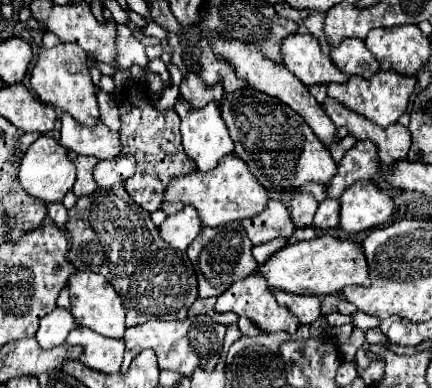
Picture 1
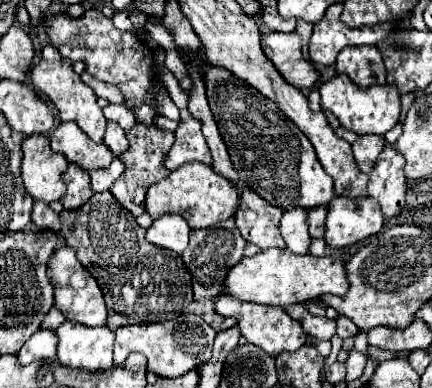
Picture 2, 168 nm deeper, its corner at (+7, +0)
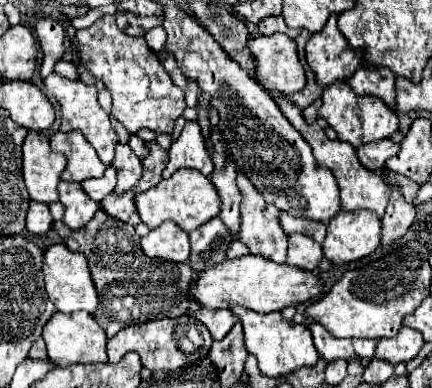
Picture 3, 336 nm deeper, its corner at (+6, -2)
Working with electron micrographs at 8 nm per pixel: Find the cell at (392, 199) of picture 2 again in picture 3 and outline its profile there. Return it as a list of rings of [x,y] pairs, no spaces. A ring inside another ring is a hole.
[[[394,188],[386,214],[382,218],[382,246],[394,244],[406,236],[414,222],[414,204],[406,204],[400,190]]]

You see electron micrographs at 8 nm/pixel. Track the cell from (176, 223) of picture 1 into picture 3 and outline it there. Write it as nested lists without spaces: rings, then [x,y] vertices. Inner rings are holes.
[[[164,222],[144,238],[140,238],[142,252],[148,258],[160,258],[170,262],[186,262],[190,256],[188,234],[174,222]]]

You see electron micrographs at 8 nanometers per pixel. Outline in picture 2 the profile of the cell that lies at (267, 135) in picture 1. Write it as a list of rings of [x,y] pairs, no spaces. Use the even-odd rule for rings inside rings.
[[[203,66],[207,80],[207,100],[217,120],[223,142],[227,144],[231,162],[239,172],[241,184],[257,192],[269,204],[279,208],[315,208],[327,206],[333,192],[333,180],[321,168],[311,142],[303,132],[263,94],[235,78],[225,68]]]

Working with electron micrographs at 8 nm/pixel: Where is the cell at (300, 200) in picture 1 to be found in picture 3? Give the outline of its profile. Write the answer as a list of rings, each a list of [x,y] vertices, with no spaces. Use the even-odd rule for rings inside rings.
[[[292,234],[288,240],[288,258],[286,262],[290,266],[296,266],[300,270],[316,270],[320,260],[324,258],[322,248],[318,242],[314,242],[306,234]]]

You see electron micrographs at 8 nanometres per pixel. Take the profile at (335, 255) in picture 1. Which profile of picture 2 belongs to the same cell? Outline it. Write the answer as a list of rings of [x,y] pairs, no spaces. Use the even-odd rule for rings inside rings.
[[[271,248],[261,250],[253,258],[243,258],[235,268],[229,270],[225,278],[225,292],[231,296],[245,300],[245,302],[257,302],[257,304],[269,304],[269,306],[289,306],[295,302],[309,302],[313,298],[319,298],[327,292],[331,294],[345,294],[349,290],[349,280],[345,276],[345,262],[337,256],[313,256],[307,252],[307,256],[297,256],[295,252],[289,252],[289,248]]]

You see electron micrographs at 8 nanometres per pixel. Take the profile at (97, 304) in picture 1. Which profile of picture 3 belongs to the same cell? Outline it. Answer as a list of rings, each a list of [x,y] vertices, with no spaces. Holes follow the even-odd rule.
[[[52,244],[44,252],[42,268],[44,268],[46,292],[48,292],[50,300],[52,300],[52,304],[56,306],[56,310],[60,310],[60,312],[86,310],[86,312],[92,314],[98,308],[98,296],[96,296],[94,282],[90,278],[88,262],[80,252],[68,250],[64,244]]]

